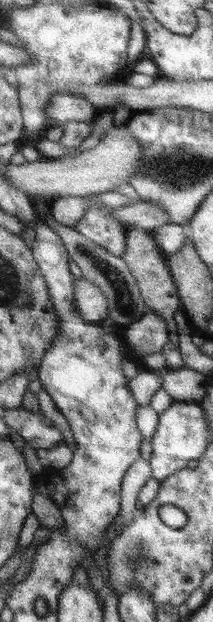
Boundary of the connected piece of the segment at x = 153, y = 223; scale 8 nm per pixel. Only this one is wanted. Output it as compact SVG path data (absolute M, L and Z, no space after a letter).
M140 199L126 207L113 209L113 216L128 228L139 227L149 231L171 222L162 206Z

